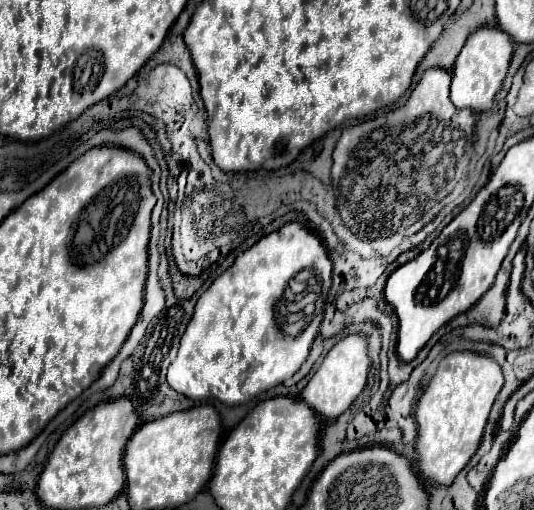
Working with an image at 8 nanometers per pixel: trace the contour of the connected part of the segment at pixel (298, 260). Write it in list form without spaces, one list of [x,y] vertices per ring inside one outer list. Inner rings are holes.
[[[287,223],[285,227],[259,239],[251,249],[241,253],[235,263],[223,275],[219,275],[199,297],[195,313],[181,337],[179,353],[169,367],[169,385],[185,397],[191,397],[193,401],[217,397],[221,403],[230,406],[244,404],[255,395],[281,385],[303,365],[319,333],[317,319],[323,321],[325,305],[325,299],[319,299],[323,293],[323,285],[329,285],[329,281],[325,283],[329,275],[331,261],[327,257],[323,241],[301,223]]]

